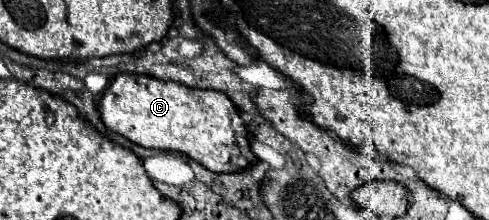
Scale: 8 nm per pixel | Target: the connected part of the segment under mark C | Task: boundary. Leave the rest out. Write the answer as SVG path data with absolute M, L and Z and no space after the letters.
M120 73L100 97L100 113L108 129L130 141L150 149L188 155L212 171L242 171L258 161L250 149L244 119L222 91L192 89L176 81Z

